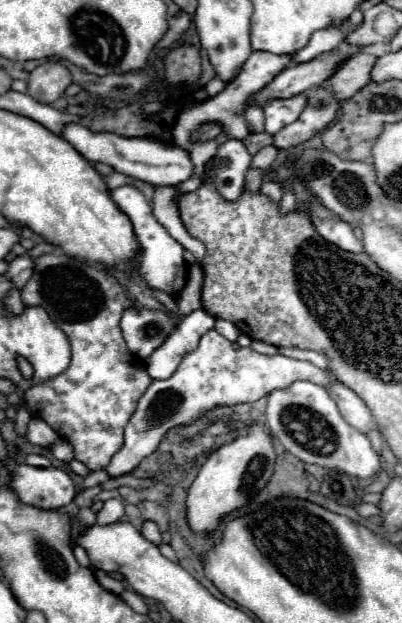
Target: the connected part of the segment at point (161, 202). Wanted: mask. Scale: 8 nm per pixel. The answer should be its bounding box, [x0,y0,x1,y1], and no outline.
[153,180,205,266]

